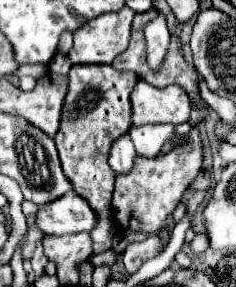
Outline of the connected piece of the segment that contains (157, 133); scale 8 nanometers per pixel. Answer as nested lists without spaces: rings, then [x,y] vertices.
[[[149,124],[149,126],[131,128],[131,138],[137,154],[143,158],[155,158],[167,140],[173,140],[177,146],[181,146],[185,140],[177,138],[173,130],[175,126],[171,124],[155,124],[155,126]]]

